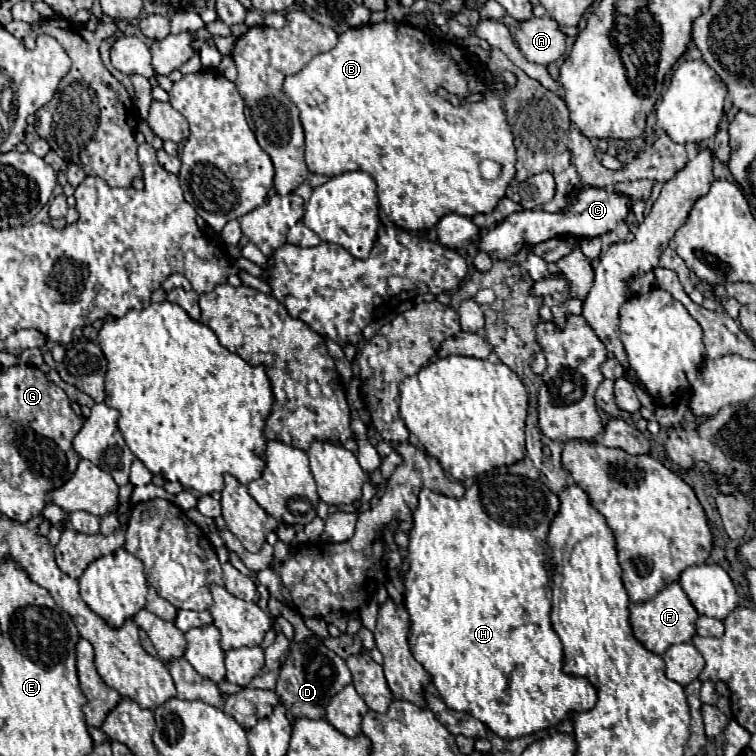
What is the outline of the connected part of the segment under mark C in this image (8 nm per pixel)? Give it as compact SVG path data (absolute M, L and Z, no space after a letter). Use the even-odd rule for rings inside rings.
M584 188L578 192L576 196L576 204L570 202L566 208L562 208L560 212L544 212L540 208L534 210L520 210L514 212L512 216L508 216L506 220L502 220L500 224L496 224L496 228L488 230L486 234L482 234L480 240L480 250L488 252L492 258L506 258L512 254L518 254L518 250L522 246L528 244L540 244L546 242L554 236L562 236L562 234L570 234L570 236L578 236L578 238L594 238L594 236L602 236L606 232L612 232L616 228L618 222L626 220L630 214L630 198L626 194L618 194L614 190L606 190L606 188Z

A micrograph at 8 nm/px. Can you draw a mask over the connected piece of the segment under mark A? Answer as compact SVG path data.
M550 14L524 20L514 34L514 40L518 42L520 52L534 64L546 66L562 58L566 52L566 34Z

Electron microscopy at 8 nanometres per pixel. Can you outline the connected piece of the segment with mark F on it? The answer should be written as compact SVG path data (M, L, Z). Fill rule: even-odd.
M678 582L666 586L652 600L630 606L630 624L632 624L634 636L642 642L644 648L648 648L650 652L656 652L656 654L664 654L674 644L692 642L692 638L696 634L696 626L694 626L696 620L698 620L698 612Z

